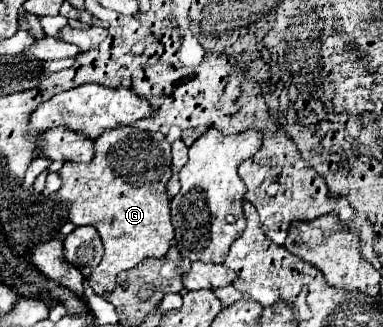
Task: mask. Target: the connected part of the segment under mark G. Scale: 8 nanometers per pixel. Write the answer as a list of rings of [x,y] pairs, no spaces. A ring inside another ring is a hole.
[[[129,126],[119,130],[105,130],[105,134],[93,140],[93,150],[95,156],[87,164],[63,164],[63,168],[57,172],[63,184],[55,192],[55,198],[69,206],[69,222],[75,226],[93,226],[101,236],[105,254],[87,282],[97,294],[103,296],[107,290],[113,290],[115,274],[133,268],[143,258],[161,258],[171,246],[173,224],[169,216],[169,200],[165,194],[167,180],[171,178],[171,146],[161,132],[143,132]]]

